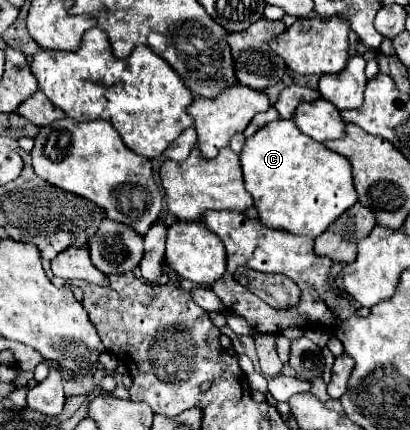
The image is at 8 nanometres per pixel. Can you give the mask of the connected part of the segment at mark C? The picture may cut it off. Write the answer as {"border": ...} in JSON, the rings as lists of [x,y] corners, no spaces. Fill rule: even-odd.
{"border":[[[285,87],[275,103],[275,109],[283,119],[271,121],[259,129],[245,141],[243,151],[239,153],[245,189],[253,197],[259,221],[271,229],[307,235],[313,239],[321,235],[343,211],[357,203],[349,161],[343,155],[325,149],[323,143],[301,135],[291,121],[299,103],[315,99],[319,99],[319,93],[309,87]]]}

